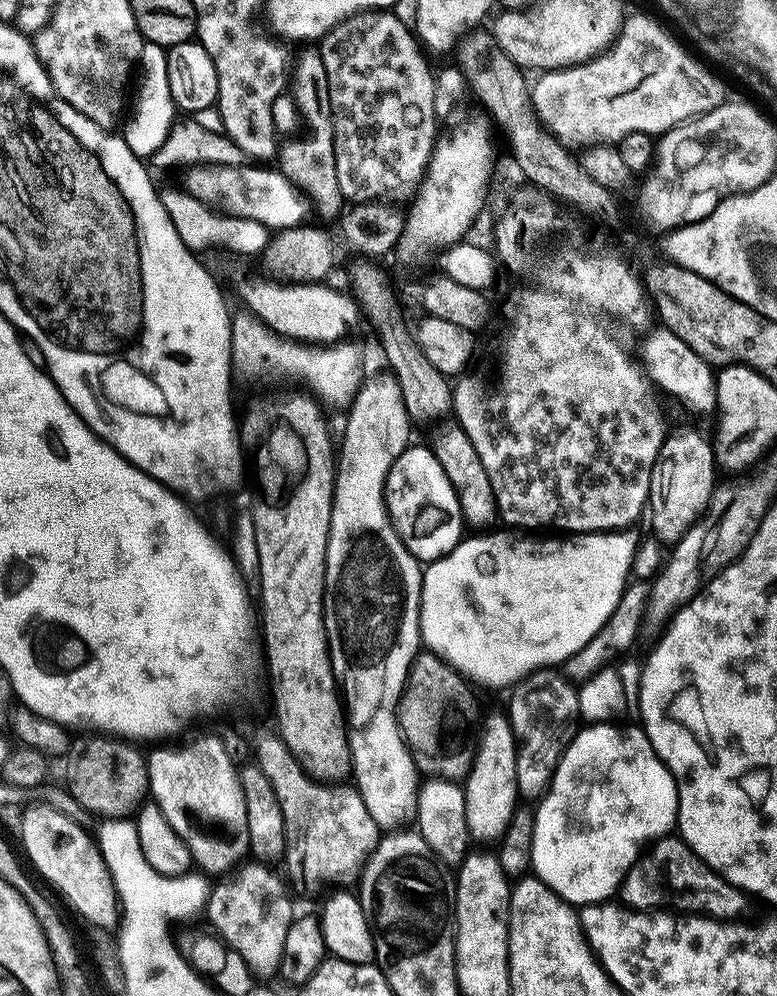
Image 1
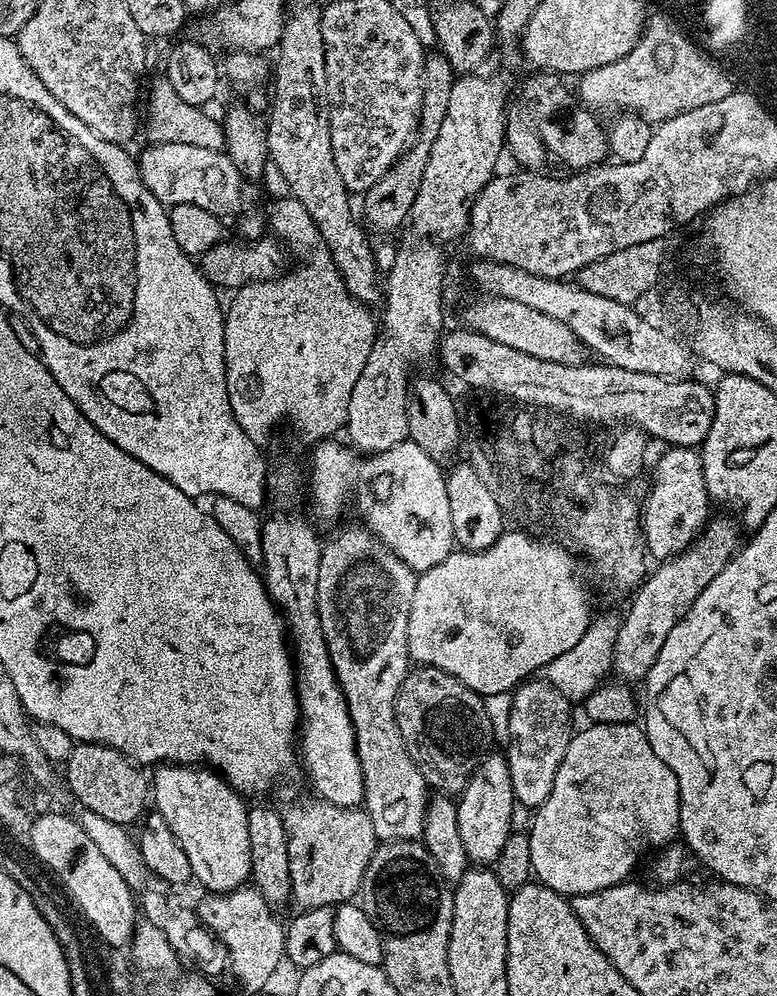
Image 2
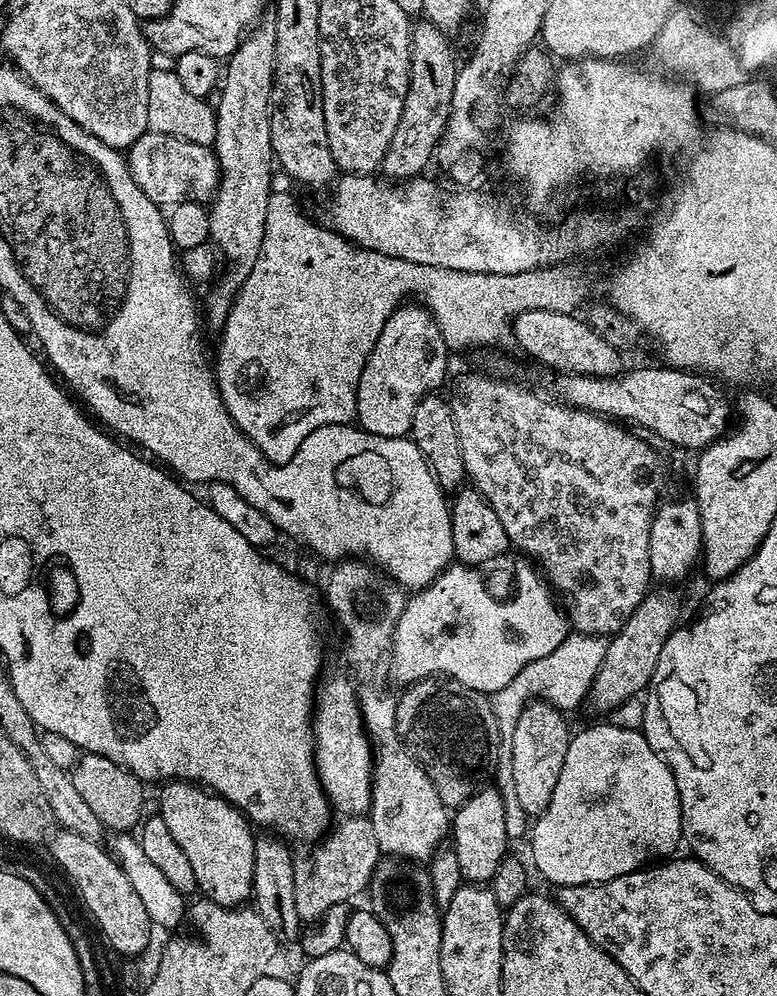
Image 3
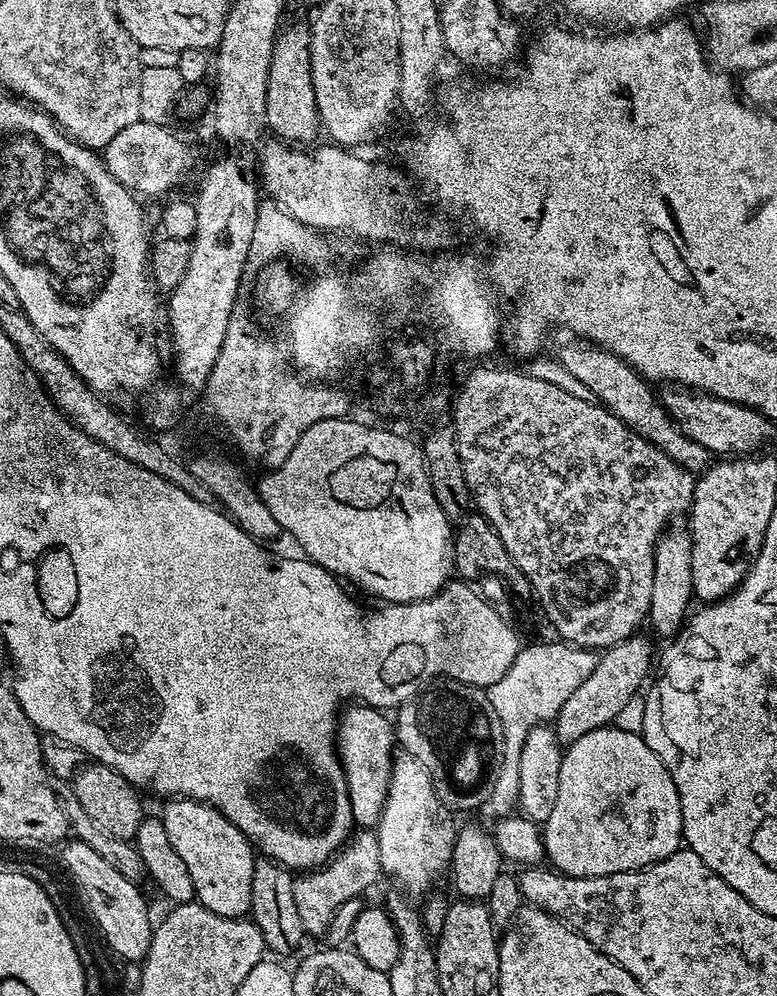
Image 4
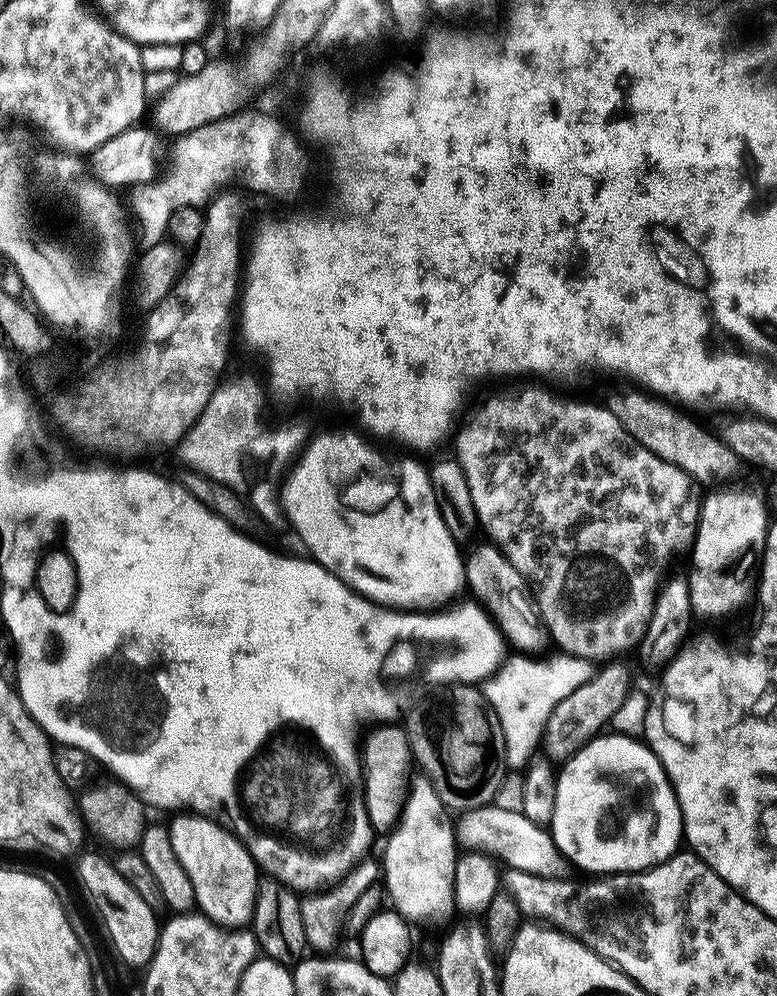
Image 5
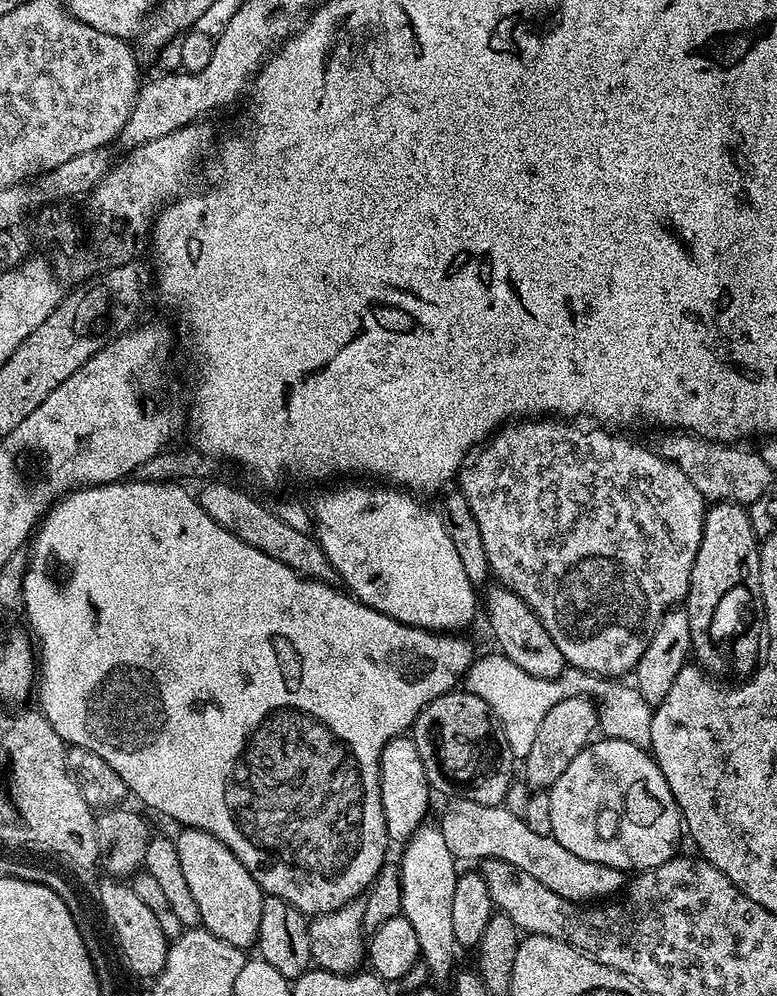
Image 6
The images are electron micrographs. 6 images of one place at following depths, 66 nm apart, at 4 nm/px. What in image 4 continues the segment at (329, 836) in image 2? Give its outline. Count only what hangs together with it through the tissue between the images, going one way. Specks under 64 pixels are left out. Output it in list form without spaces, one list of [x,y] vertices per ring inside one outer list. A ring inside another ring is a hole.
[[[364,830],[359,834],[361,836],[358,837],[359,835],[357,835],[339,853],[335,862],[329,863],[319,870],[312,870],[301,875],[304,877],[301,880],[297,879],[294,883],[294,902],[298,906],[298,918],[302,918],[302,926],[309,937],[327,937],[328,927],[337,914],[338,908],[344,902],[356,897],[363,897],[364,891],[376,879],[381,879],[380,847],[376,833],[372,830]]]

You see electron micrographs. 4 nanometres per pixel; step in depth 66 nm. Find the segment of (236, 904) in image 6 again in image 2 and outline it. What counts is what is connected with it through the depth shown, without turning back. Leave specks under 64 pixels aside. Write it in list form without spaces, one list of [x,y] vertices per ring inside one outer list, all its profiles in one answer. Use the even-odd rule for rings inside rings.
[[[160,766],[155,772],[156,777],[153,775],[150,780],[154,789],[155,811],[162,814],[166,826],[170,826],[182,850],[186,850],[186,858],[190,858],[195,883],[198,882],[202,887],[208,888],[204,890],[212,894],[233,892],[235,888],[245,887],[252,874],[248,829],[249,805],[245,797],[231,788],[219,772],[207,766]]]

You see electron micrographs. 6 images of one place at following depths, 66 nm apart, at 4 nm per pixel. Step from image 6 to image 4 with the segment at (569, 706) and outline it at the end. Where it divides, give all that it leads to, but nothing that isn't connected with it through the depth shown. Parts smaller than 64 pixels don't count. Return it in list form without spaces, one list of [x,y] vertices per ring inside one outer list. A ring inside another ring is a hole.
[[[637,634],[626,638],[621,644],[607,649],[597,659],[594,666],[594,674],[574,690],[566,702],[556,711],[554,717],[554,727],[556,737],[561,745],[567,746],[590,734],[594,730],[611,725],[616,716],[641,691],[640,683],[648,676],[648,671],[652,668],[652,644],[643,634]]]

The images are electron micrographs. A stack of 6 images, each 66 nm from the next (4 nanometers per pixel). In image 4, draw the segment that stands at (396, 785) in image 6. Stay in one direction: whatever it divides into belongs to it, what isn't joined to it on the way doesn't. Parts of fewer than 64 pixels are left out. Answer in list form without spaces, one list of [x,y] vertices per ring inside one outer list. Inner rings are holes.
[[[352,706],[338,720],[338,755],[344,765],[344,777],[348,783],[348,797],[352,803],[352,815],[361,829],[379,825],[384,805],[388,802],[388,790],[392,787],[394,753],[398,748],[396,730],[379,708]]]

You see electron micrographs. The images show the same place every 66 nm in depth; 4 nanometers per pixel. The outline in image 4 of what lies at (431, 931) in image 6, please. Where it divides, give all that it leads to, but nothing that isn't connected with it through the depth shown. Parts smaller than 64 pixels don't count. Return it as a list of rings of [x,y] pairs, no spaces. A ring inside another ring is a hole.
[[[407,754],[397,755],[392,766],[388,802],[375,833],[383,875],[393,876],[409,897],[422,895],[443,872],[445,875],[449,871],[458,831],[458,824],[452,821],[452,816],[453,813],[438,798],[422,762]]]

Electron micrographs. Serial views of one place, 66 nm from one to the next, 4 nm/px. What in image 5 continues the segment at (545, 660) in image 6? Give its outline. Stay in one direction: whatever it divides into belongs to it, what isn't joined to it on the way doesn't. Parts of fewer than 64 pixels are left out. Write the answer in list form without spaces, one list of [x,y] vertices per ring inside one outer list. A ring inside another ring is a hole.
[[[483,543],[478,545],[471,555],[468,554],[464,561],[467,591],[476,595],[473,596],[475,603],[491,616],[496,629],[511,647],[512,644],[516,647],[513,649],[517,653],[533,658],[547,653],[547,648],[550,648],[548,628],[536,611],[533,597],[526,591],[523,578],[514,570],[514,566],[510,566],[508,559],[499,552],[495,544]]]

